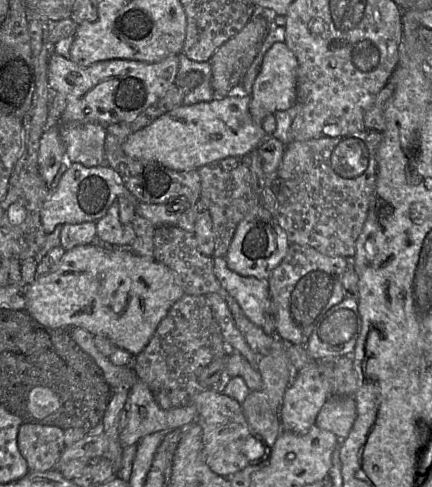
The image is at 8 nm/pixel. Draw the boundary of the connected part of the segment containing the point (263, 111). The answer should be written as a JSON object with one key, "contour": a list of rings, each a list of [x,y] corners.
{"contour":[[[276,42],[263,57],[261,69],[253,83],[249,112],[257,124],[269,114],[284,111],[296,103],[298,86],[298,60],[285,42]]]}

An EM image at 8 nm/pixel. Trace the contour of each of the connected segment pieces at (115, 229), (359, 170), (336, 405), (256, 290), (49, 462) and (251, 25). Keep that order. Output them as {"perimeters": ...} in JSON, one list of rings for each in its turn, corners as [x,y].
{"perimeters":[[[[114,201],[106,215],[95,222],[97,241],[109,247],[130,248],[135,239],[132,224],[124,224],[119,219],[119,204]]],[[[365,130],[343,136],[293,141],[286,146],[277,174],[268,180],[268,186],[276,196],[275,219],[285,231],[289,243],[309,246],[328,256],[353,258],[355,243],[367,218],[375,189],[377,149],[381,140],[381,132]]],[[[331,395],[319,411],[315,425],[343,440],[350,433],[356,417],[354,397]]],[[[213,257],[213,271],[221,287],[236,300],[245,316],[262,327],[264,312],[271,299],[268,281],[231,271],[224,257]]],[[[23,422],[19,427],[17,443],[30,471],[55,469],[66,447],[64,431],[54,425]]],[[[257,11],[240,32],[216,50],[209,60],[211,86],[216,97],[224,97],[239,88],[270,25],[264,13]]]]}

